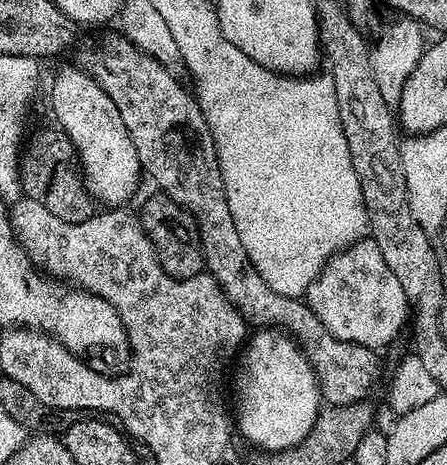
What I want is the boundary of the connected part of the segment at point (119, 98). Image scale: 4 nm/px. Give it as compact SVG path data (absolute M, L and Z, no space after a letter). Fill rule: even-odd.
M114 32L103 40L102 46L94 46L82 54L81 69L85 70L104 88L104 92L116 104L116 112L120 112L120 120L124 120L124 128L128 128L128 136L132 136L132 144L136 144L136 156L140 160L147 179L155 182L157 189L167 194L180 208L184 208L194 217L198 226L200 249L204 252L205 273L211 274L218 281L224 296L232 300L236 312L245 320L250 328L273 328L289 334L304 352L308 364L314 369L318 381L318 392L331 407L353 406L363 401L366 393L378 382L378 358L373 349L360 344L352 344L348 340L340 340L320 324L320 316L312 312L309 302L288 296L280 296L280 292L272 292L268 284L264 284L264 276L256 272L252 260L248 260L248 252L244 252L244 244L240 241L240 232L236 232L236 224L232 220L232 212L228 212L228 196L224 192L224 176L220 172L220 164L216 156L216 148L212 140L212 132L204 120L204 112L198 106L198 99L189 89L184 90L179 79L168 68L164 68L152 56L148 56L136 44L123 38L121 33Z

